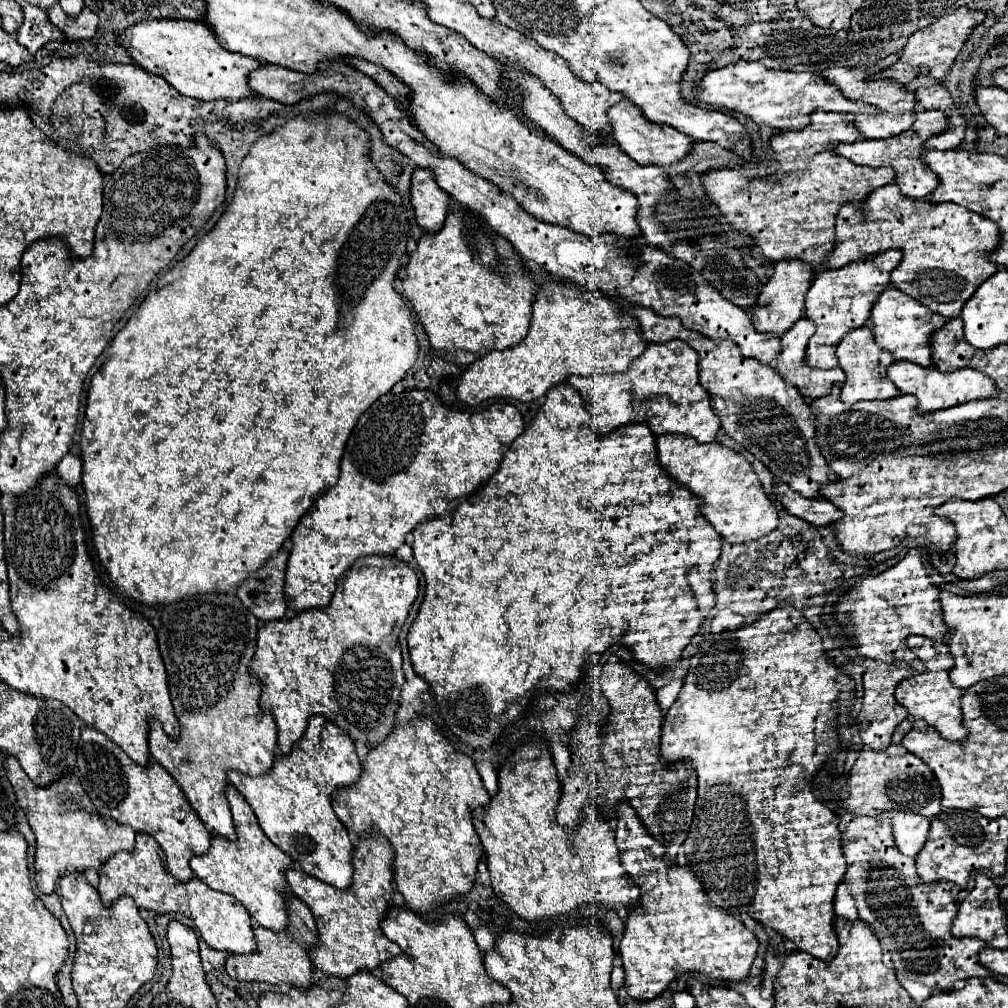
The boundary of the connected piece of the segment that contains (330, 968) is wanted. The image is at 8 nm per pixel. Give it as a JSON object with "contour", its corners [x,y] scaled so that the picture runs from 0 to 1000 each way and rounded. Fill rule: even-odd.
{"contour":[[[376,826],[356,830],[350,842],[350,876],[346,882],[328,880],[299,862],[285,862],[283,872],[291,886],[309,902],[316,926],[316,934],[307,941],[311,957],[322,967],[344,969],[358,961],[370,963],[378,953],[396,947],[396,939],[386,934],[376,916],[384,908],[390,886],[390,844],[386,834]]]}

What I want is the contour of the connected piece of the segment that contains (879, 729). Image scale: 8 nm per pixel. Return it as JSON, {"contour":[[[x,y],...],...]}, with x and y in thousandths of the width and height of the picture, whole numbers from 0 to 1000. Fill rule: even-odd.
{"contour":[[[896,656],[894,658],[886,658],[886,660],[878,660],[878,658],[870,658],[866,664],[860,664],[856,670],[856,682],[858,682],[858,689],[856,689],[856,705],[852,707],[850,713],[850,721],[854,727],[854,733],[858,739],[862,739],[868,745],[874,745],[878,741],[882,741],[884,731],[888,721],[900,711],[898,701],[894,701],[888,695],[888,682],[896,676],[906,672],[908,666],[902,662],[902,658]]]}

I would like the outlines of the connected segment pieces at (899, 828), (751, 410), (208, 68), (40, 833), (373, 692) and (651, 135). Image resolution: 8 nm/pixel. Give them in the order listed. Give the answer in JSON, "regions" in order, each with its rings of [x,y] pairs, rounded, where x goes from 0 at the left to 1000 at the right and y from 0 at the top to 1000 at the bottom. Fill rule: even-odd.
{"regions":[[[[890,807],[886,811],[886,828],[890,830],[890,842],[896,848],[908,850],[920,834],[924,813],[910,807]]],[[[618,305],[618,309],[626,311],[634,320],[636,320],[636,326],[638,326],[638,332],[644,340],[662,340],[666,336],[676,336],[680,340],[684,340],[691,350],[693,350],[693,366],[695,366],[695,382],[703,388],[703,392],[707,396],[717,396],[721,400],[721,408],[727,414],[727,418],[715,418],[717,426],[721,428],[723,434],[727,434],[731,439],[735,439],[747,453],[751,453],[757,461],[761,461],[761,465],[771,473],[771,477],[783,481],[787,487],[803,493],[803,495],[809,495],[813,493],[814,489],[814,483],[824,479],[824,477],[830,477],[832,473],[822,465],[818,453],[814,451],[814,445],[809,438],[809,408],[801,402],[801,398],[791,390],[789,384],[783,384],[769,366],[765,364],[759,364],[757,360],[751,360],[751,356],[743,356],[743,354],[737,354],[735,348],[731,346],[729,340],[725,338],[713,338],[709,340],[707,336],[691,330],[691,328],[684,328],[676,322],[676,316],[672,314],[656,314],[656,313],[650,313],[648,309],[644,307],[634,307],[634,305]]],[[[152,19],[140,21],[126,27],[116,35],[120,47],[130,55],[130,59],[144,70],[162,76],[180,94],[193,96],[199,100],[227,98],[235,100],[241,96],[251,96],[253,92],[245,86],[247,70],[261,66],[255,59],[225,51],[215,43],[211,31],[203,27],[201,21],[188,19]]],[[[13,749],[5,751],[7,771],[15,783],[17,795],[23,801],[29,818],[37,830],[35,846],[35,874],[43,886],[55,884],[55,874],[64,868],[68,862],[84,864],[88,860],[98,862],[104,852],[116,844],[128,844],[134,838],[134,824],[128,818],[114,816],[112,813],[100,811],[86,787],[80,781],[80,775],[74,767],[63,769],[61,773],[49,777],[47,781],[35,779],[21,763],[19,755]]],[[[366,551],[366,553],[356,553],[346,563],[346,566],[342,566],[342,570],[338,572],[338,576],[334,578],[332,590],[330,590],[330,594],[328,594],[328,598],[324,602],[305,604],[305,606],[295,608],[289,614],[265,616],[265,618],[261,618],[257,622],[257,628],[255,628],[255,644],[253,644],[253,650],[249,654],[249,666],[259,676],[259,705],[269,705],[271,711],[273,711],[273,717],[275,717],[275,737],[277,737],[277,743],[279,743],[281,749],[285,749],[289,745],[291,737],[295,733],[299,733],[299,729],[305,723],[305,713],[309,709],[313,709],[313,707],[324,709],[328,715],[332,715],[336,721],[340,721],[346,727],[346,731],[358,733],[366,741],[370,741],[378,733],[382,733],[382,729],[392,719],[392,707],[394,707],[394,701],[396,701],[396,688],[398,688],[398,680],[402,676],[400,664],[398,664],[398,656],[400,654],[398,654],[398,644],[396,644],[396,626],[398,626],[398,622],[400,622],[400,618],[402,618],[402,614],[406,610],[408,598],[414,594],[414,588],[416,588],[416,574],[414,574],[412,564],[406,559],[394,555],[392,551]]],[[[624,98],[608,104],[604,108],[604,118],[608,122],[608,138],[612,140],[612,144],[636,164],[668,164],[688,150],[688,138],[668,126],[642,120]]]]}

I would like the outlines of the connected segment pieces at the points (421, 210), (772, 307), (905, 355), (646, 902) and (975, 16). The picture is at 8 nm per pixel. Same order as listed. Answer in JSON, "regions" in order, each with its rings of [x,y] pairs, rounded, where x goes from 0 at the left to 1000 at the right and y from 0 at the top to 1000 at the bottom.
{"regions":[[[[414,168],[408,178],[408,199],[414,211],[414,221],[424,231],[439,225],[447,195],[434,184],[428,168]]],[[[777,257],[771,259],[767,265],[767,273],[765,277],[759,281],[755,293],[753,293],[753,301],[749,303],[745,316],[751,324],[751,328],[755,330],[769,330],[769,332],[777,332],[779,328],[783,328],[783,324],[797,314],[799,311],[799,291],[803,289],[805,281],[809,277],[809,269],[805,263],[799,263],[793,257]]],[[[884,285],[876,289],[872,299],[868,301],[862,316],[862,324],[868,330],[870,342],[878,348],[884,348],[894,358],[904,358],[916,364],[926,364],[926,348],[924,348],[924,332],[939,320],[938,314],[930,313],[922,305],[914,303],[904,293],[894,291],[892,287]]],[[[620,795],[612,803],[612,840],[616,844],[620,864],[636,882],[636,896],[632,900],[626,900],[620,916],[620,926],[614,938],[622,985],[632,993],[646,993],[648,989],[658,985],[666,973],[670,973],[674,967],[682,963],[691,963],[701,969],[721,973],[739,973],[753,939],[749,928],[737,918],[737,914],[731,908],[725,908],[719,902],[705,896],[695,872],[688,864],[678,862],[672,854],[660,854],[662,842],[658,840],[658,836],[648,832],[648,828],[644,828],[642,820],[632,811],[630,803],[624,801]]],[[[951,7],[949,13],[930,19],[924,27],[920,27],[916,31],[910,31],[910,33],[906,33],[902,37],[902,43],[894,51],[894,59],[886,66],[874,70],[874,76],[900,84],[900,82],[904,82],[912,74],[914,66],[920,66],[922,74],[934,80],[941,72],[941,68],[945,66],[945,63],[947,63],[949,55],[953,53],[957,41],[961,39],[963,31],[969,25],[973,25],[977,21],[977,17],[979,17],[977,11],[965,11],[965,9],[959,9],[959,7]]]]}

